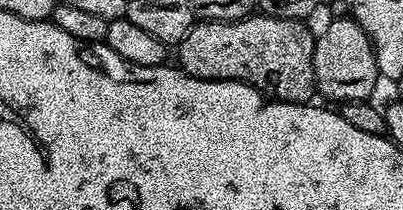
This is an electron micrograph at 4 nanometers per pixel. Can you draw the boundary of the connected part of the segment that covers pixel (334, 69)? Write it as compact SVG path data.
M354 17L335 18L315 39L315 84L320 95L332 98L335 104L362 102L370 99L375 90L375 81L381 75L375 63L375 50L367 33L360 28Z

